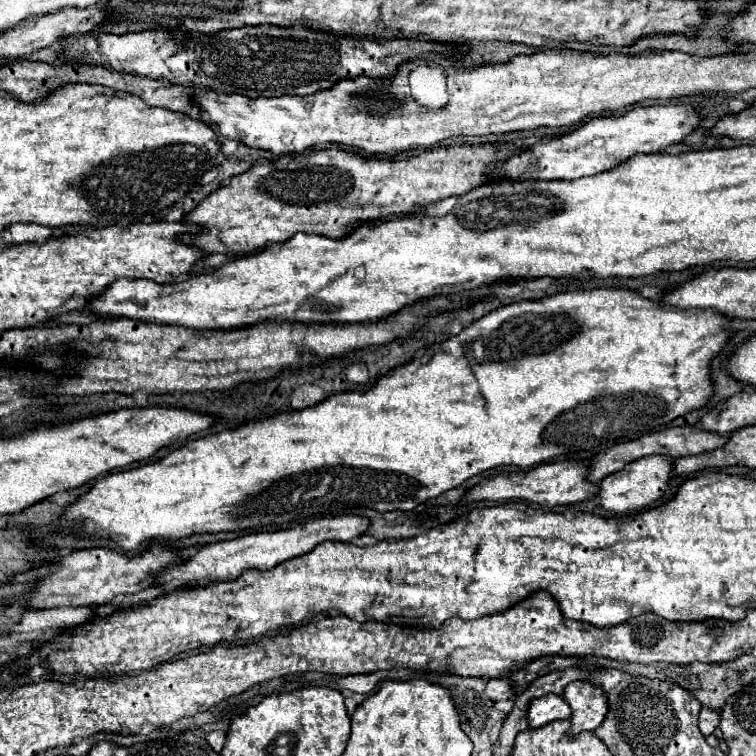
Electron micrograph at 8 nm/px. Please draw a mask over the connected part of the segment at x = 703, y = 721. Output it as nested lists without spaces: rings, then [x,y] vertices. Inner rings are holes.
[[[702,707],[700,717],[698,717],[698,727],[700,727],[702,735],[704,735],[704,737],[712,735],[714,729],[718,727],[718,723],[720,723],[720,715],[718,715],[718,711],[712,711],[712,709],[708,709],[708,707]]]

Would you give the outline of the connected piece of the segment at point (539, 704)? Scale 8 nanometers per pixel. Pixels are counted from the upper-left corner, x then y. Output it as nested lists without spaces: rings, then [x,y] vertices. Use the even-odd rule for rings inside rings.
[[[548,693],[538,699],[534,699],[528,707],[528,723],[530,727],[542,727],[556,719],[568,719],[570,717],[570,705],[564,701],[564,697]]]

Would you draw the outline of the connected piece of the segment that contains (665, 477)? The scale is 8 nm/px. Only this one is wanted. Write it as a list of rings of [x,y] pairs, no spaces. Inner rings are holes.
[[[652,455],[652,457],[642,457],[638,461],[628,463],[620,473],[612,473],[610,477],[606,477],[600,483],[600,493],[596,495],[596,499],[600,499],[600,505],[606,511],[612,513],[628,513],[628,511],[640,511],[644,507],[648,507],[650,503],[654,503],[656,499],[660,499],[670,485],[672,479],[672,459],[660,457],[660,455]]]

